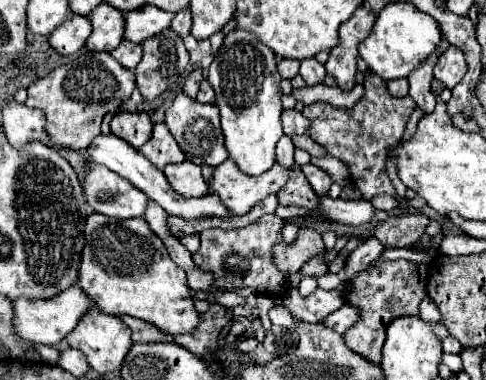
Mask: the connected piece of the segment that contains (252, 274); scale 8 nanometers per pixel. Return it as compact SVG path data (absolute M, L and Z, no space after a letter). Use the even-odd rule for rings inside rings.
M266 214L258 222L248 224L246 228L238 230L222 230L222 228L210 228L200 232L200 250L192 256L194 264L212 274L224 274L222 284L232 286L246 286L254 292L266 292L266 294L282 294L286 292L286 278L278 272L278 268L272 262L272 246L282 242L282 230L284 220L276 214Z

